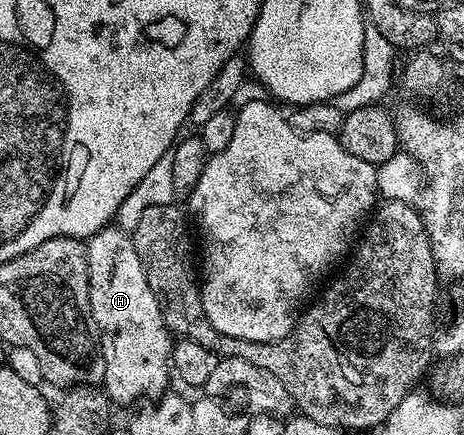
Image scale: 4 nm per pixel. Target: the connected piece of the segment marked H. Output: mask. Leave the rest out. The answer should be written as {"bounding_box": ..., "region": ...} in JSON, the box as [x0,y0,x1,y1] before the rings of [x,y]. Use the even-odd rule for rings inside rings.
{"bounding_box":[84,224,172,406],"region":[[[116,224],[105,226],[96,232],[84,246],[86,267],[90,277],[90,321],[96,331],[100,349],[104,356],[104,380],[102,386],[111,403],[126,406],[137,398],[154,400],[167,389],[170,378],[172,382],[172,335],[164,324],[162,309],[158,298],[148,284],[148,276],[144,272],[144,264],[140,264],[140,256],[134,247],[133,237],[121,230]]]}

